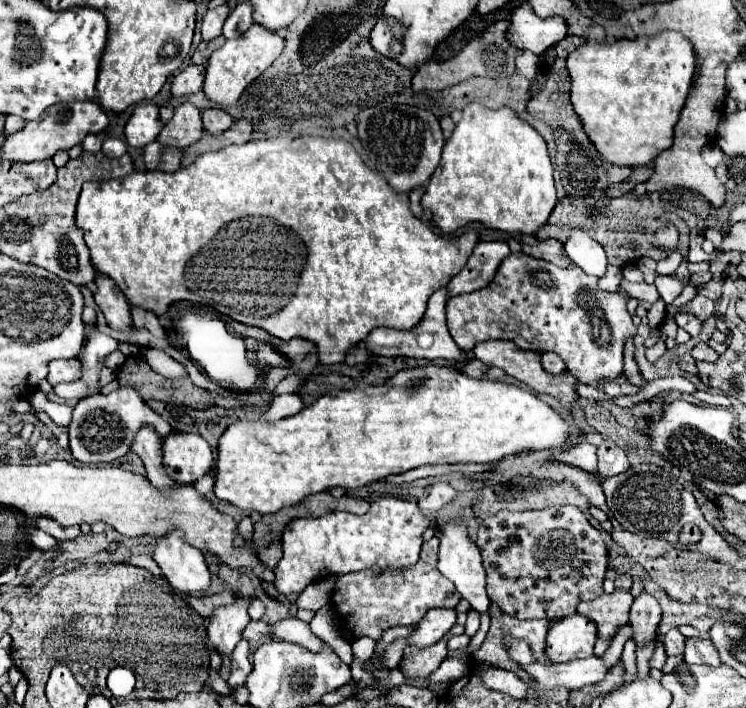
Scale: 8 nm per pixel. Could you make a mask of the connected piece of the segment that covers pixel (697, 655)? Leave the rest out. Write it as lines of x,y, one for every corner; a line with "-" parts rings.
688,637
684,649
684,661
690,663
706,663
706,665
720,665
720,657
716,647
706,637

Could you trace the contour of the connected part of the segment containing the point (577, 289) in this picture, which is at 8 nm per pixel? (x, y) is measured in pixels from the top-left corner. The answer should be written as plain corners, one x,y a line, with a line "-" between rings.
510,253
498,267
494,279
486,289
450,297
446,303
448,331
456,345
464,351
472,351
478,341
486,339
510,339
520,349
546,353
554,351
566,363
580,383
596,385
600,379
614,379
622,375
622,353
628,337
636,337
638,329
632,323
632,315
626,309
626,299
616,291
608,293
598,287
598,277
584,273
578,265
558,267
544,259
528,257
526,253

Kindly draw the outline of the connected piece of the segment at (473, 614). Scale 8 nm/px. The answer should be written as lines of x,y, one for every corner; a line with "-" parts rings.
470,610
467,613
467,621
465,623
464,629
465,634
472,637
480,627
480,614
474,610

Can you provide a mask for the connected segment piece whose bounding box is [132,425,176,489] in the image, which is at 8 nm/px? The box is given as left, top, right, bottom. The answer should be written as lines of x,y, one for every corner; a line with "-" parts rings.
142,425
132,441
132,451
144,461
146,477
158,489
174,487
176,483
166,475
162,467
162,437
152,425

